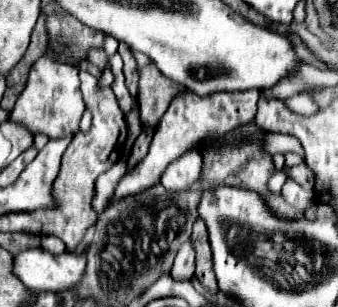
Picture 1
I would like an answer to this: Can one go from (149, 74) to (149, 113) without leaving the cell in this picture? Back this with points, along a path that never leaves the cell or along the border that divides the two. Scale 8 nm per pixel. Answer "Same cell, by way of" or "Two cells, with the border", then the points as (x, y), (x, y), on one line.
Same cell, by way of (145, 94)

